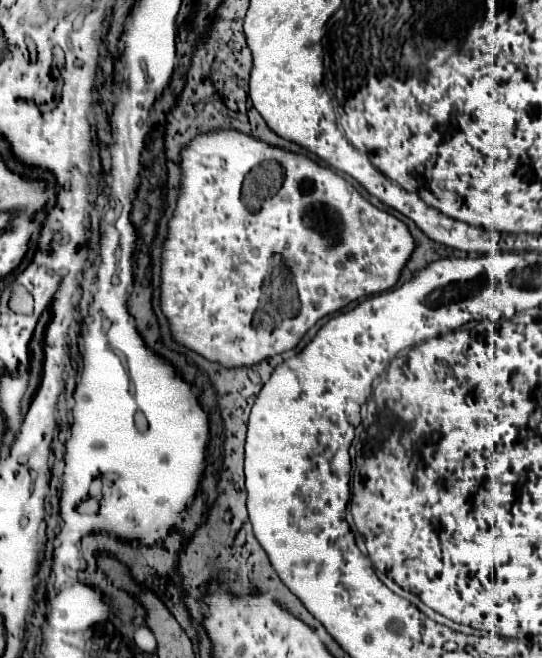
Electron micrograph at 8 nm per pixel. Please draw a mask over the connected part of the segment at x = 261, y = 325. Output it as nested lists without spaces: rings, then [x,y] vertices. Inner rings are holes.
[[[215,129],[215,131],[199,133],[197,137],[193,137],[189,143],[185,143],[185,145],[181,147],[181,161],[179,161],[179,169],[181,169],[181,181],[179,181],[179,197],[177,197],[177,207],[175,207],[173,217],[171,217],[171,219],[169,219],[169,223],[167,223],[167,235],[165,235],[165,243],[163,243],[163,251],[161,251],[161,311],[163,311],[163,315],[167,317],[171,337],[173,337],[177,343],[181,343],[183,347],[187,347],[187,349],[191,349],[191,351],[195,351],[195,353],[203,355],[203,357],[205,357],[207,361],[211,361],[211,363],[219,363],[221,367],[227,367],[227,369],[235,369],[235,367],[253,367],[253,365],[257,365],[257,363],[261,363],[261,361],[265,361],[265,359],[269,359],[269,357],[275,357],[275,355],[279,355],[279,353],[285,353],[285,351],[295,349],[295,347],[299,345],[299,341],[303,339],[303,335],[305,335],[305,333],[307,333],[307,331],[309,331],[309,329],[311,329],[311,327],[313,327],[319,319],[323,319],[325,315],[335,313],[335,311],[341,311],[343,307],[347,307],[349,303],[353,303],[353,301],[357,301],[357,299],[363,299],[363,297],[369,297],[369,295],[375,295],[375,293],[381,293],[381,291],[391,289],[391,287],[399,281],[401,271],[403,271],[403,267],[407,265],[407,261],[409,261],[409,257],[411,257],[411,253],[413,253],[413,249],[415,249],[415,241],[413,241],[411,233],[409,233],[409,227],[407,227],[403,221],[399,221],[395,215],[391,215],[391,213],[387,213],[387,211],[383,211],[383,209],[379,209],[379,207],[371,205],[371,203],[369,203],[369,201],[366,200],[357,191],[357,189],[353,187],[353,185],[343,179],[341,175],[337,175],[333,169],[329,167],[321,167],[321,165],[317,165],[315,161],[311,161],[311,159],[309,159],[309,157],[305,157],[305,155],[291,153],[291,151],[287,151],[287,149],[281,149],[281,147],[269,145],[269,143],[265,143],[265,141],[259,141],[259,139],[255,139],[255,137],[251,137],[251,135],[243,133],[243,131],[237,131],[237,129]],[[243,181],[245,181],[245,185],[249,185],[249,187],[247,187],[247,191],[251,191],[251,187],[265,187],[265,183],[273,183],[273,181],[275,181],[275,185],[277,185],[279,189],[275,191],[275,195],[271,195],[271,197],[263,199],[261,209],[257,209],[257,211],[249,211],[247,203],[243,201]],[[313,203],[325,203],[325,205],[331,205],[333,209],[337,209],[339,217],[343,217],[343,233],[341,233],[341,243],[331,243],[331,241],[327,241],[327,237],[323,237],[321,233],[317,233],[317,231],[309,229],[307,225],[303,225],[303,221],[301,221],[301,211],[309,209],[309,205],[313,205]]]

